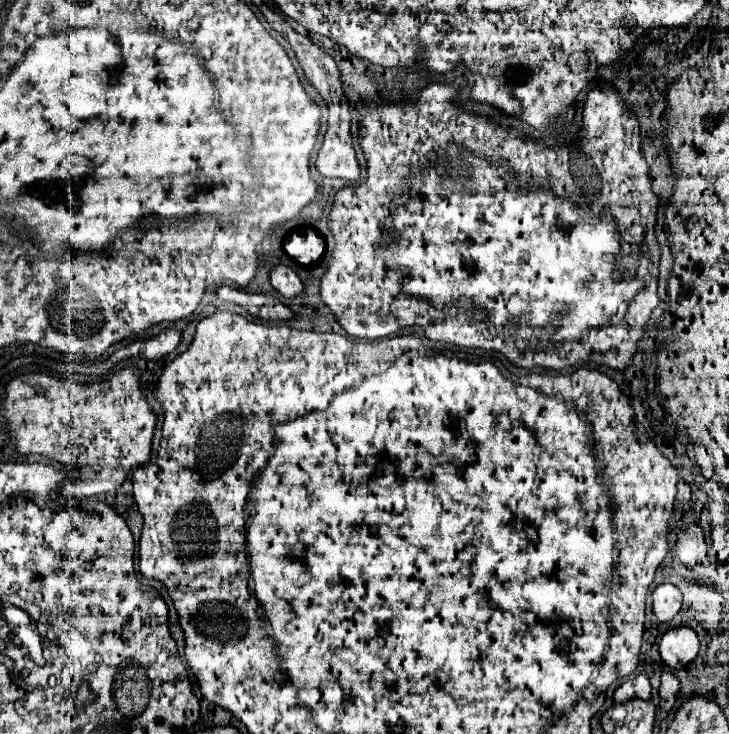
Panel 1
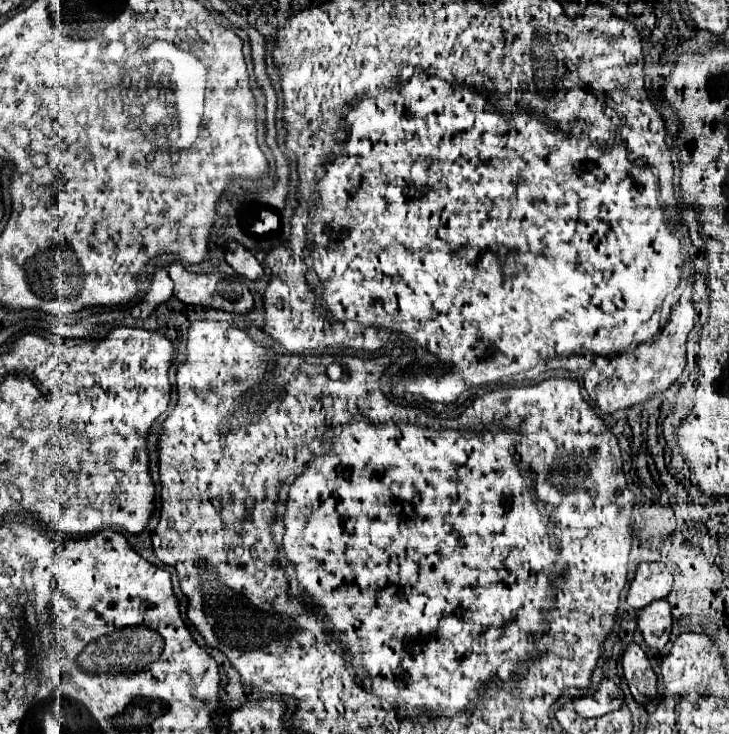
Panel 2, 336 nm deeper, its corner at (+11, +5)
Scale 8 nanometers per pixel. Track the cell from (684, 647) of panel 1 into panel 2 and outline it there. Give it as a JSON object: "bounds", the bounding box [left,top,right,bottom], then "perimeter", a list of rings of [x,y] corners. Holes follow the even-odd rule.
{"bounds":[638,599,672,651],"perimeter":[[[662,599],[660,603],[650,603],[648,607],[638,611],[638,627],[644,635],[644,641],[650,649],[662,651],[670,639],[672,631],[672,615],[670,605]]]}

